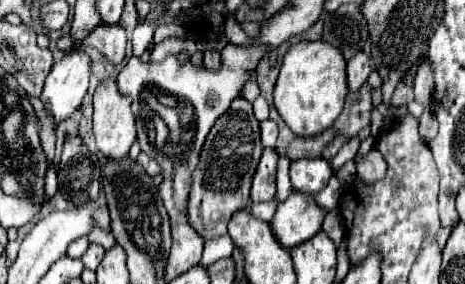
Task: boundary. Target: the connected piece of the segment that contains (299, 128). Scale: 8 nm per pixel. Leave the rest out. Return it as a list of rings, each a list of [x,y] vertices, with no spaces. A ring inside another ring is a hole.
[[[299,42],[289,48],[273,90],[273,106],[295,136],[311,138],[323,134],[339,118],[347,96],[345,60],[327,42]]]

